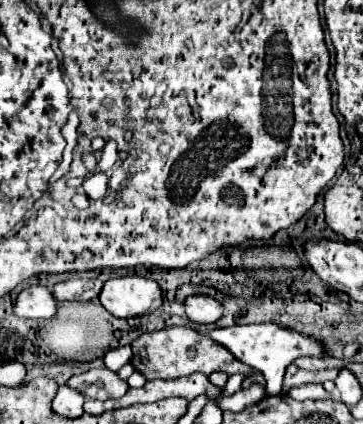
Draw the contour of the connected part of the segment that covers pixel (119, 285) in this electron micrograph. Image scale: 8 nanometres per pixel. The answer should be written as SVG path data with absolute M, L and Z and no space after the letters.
M109 278L99 294L99 302L117 318L135 318L155 312L163 302L163 290L151 278Z

